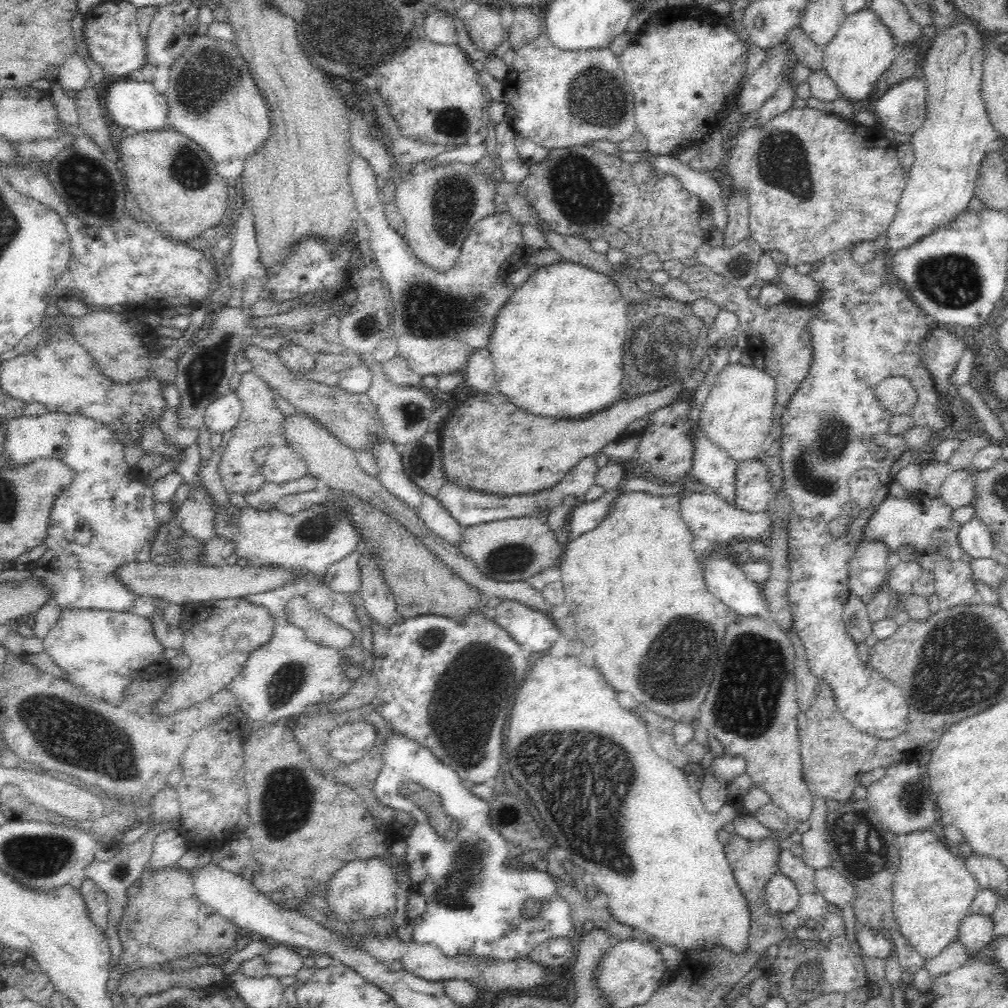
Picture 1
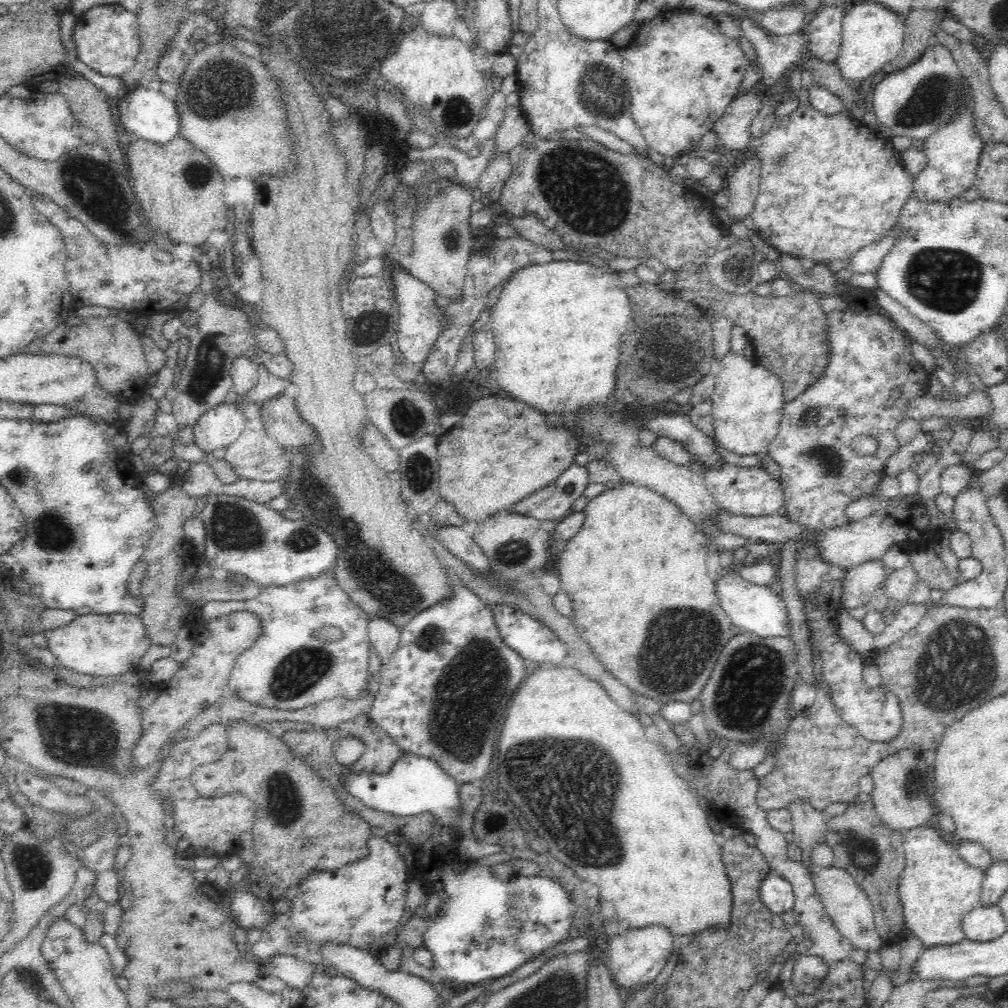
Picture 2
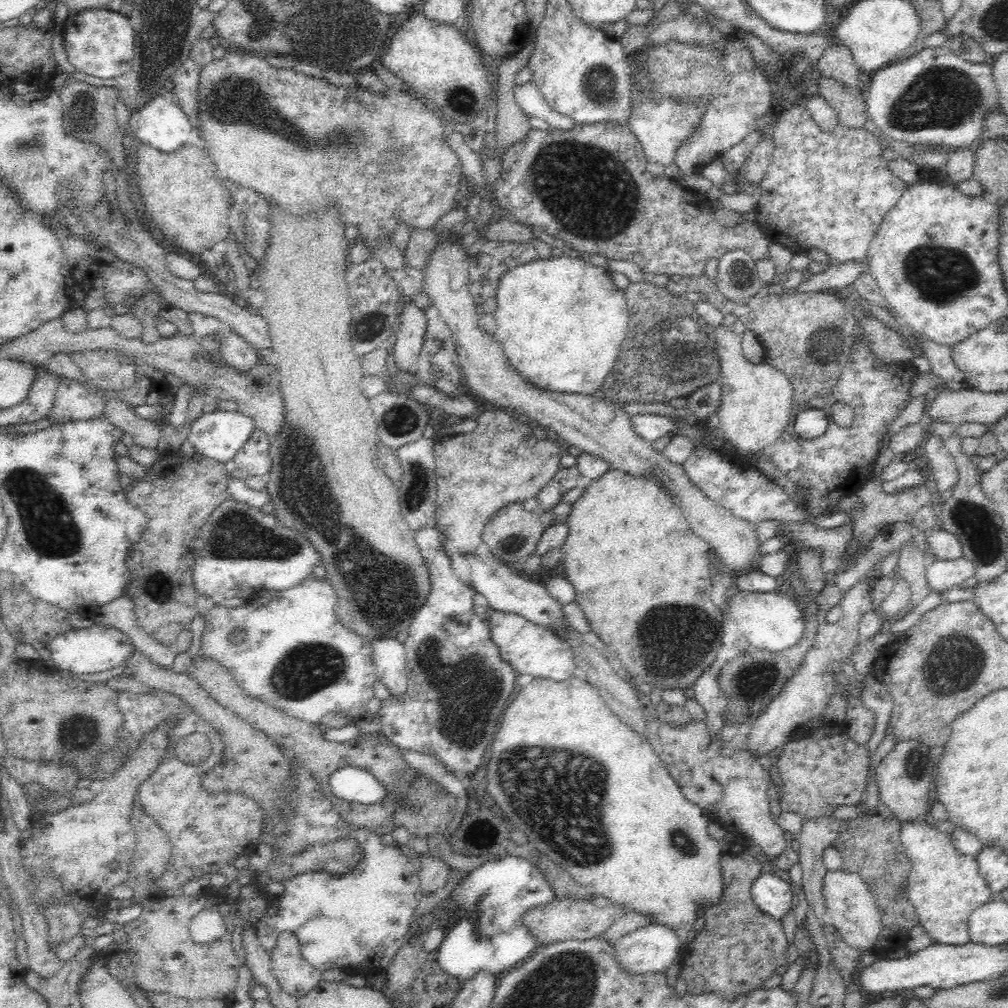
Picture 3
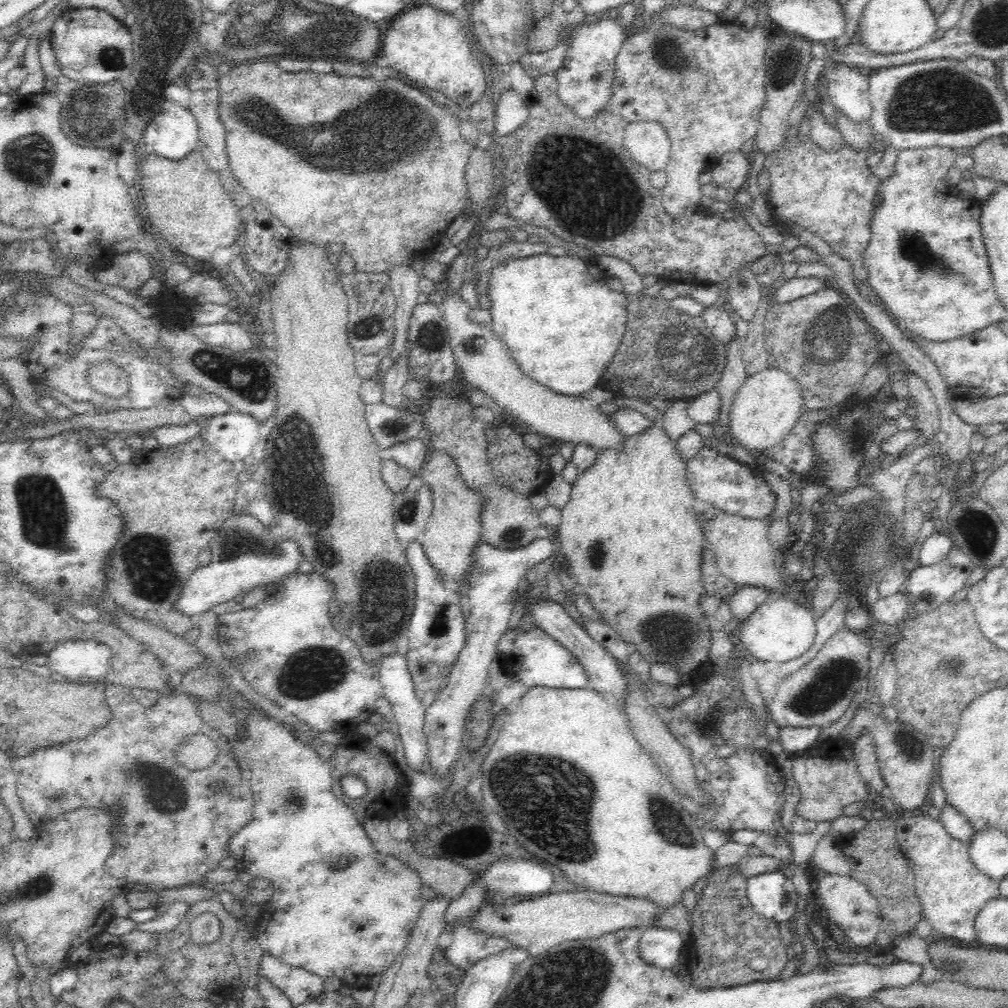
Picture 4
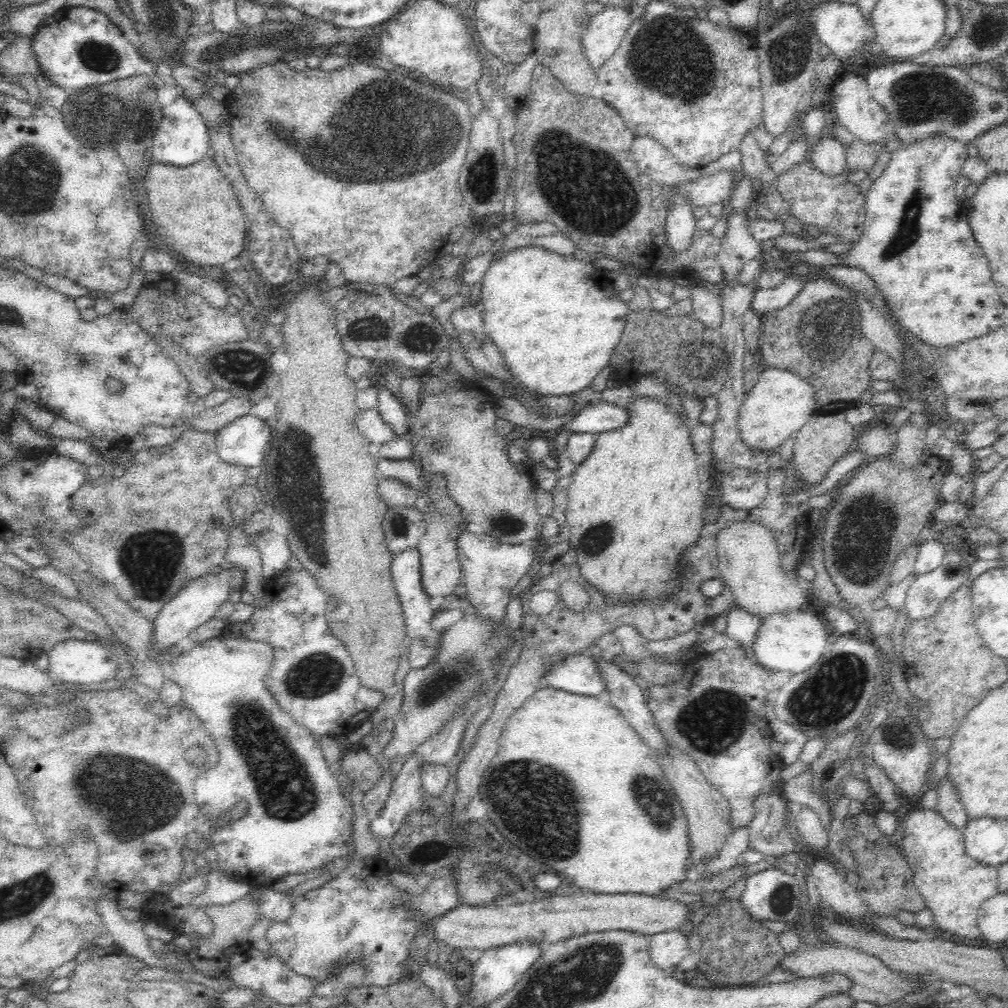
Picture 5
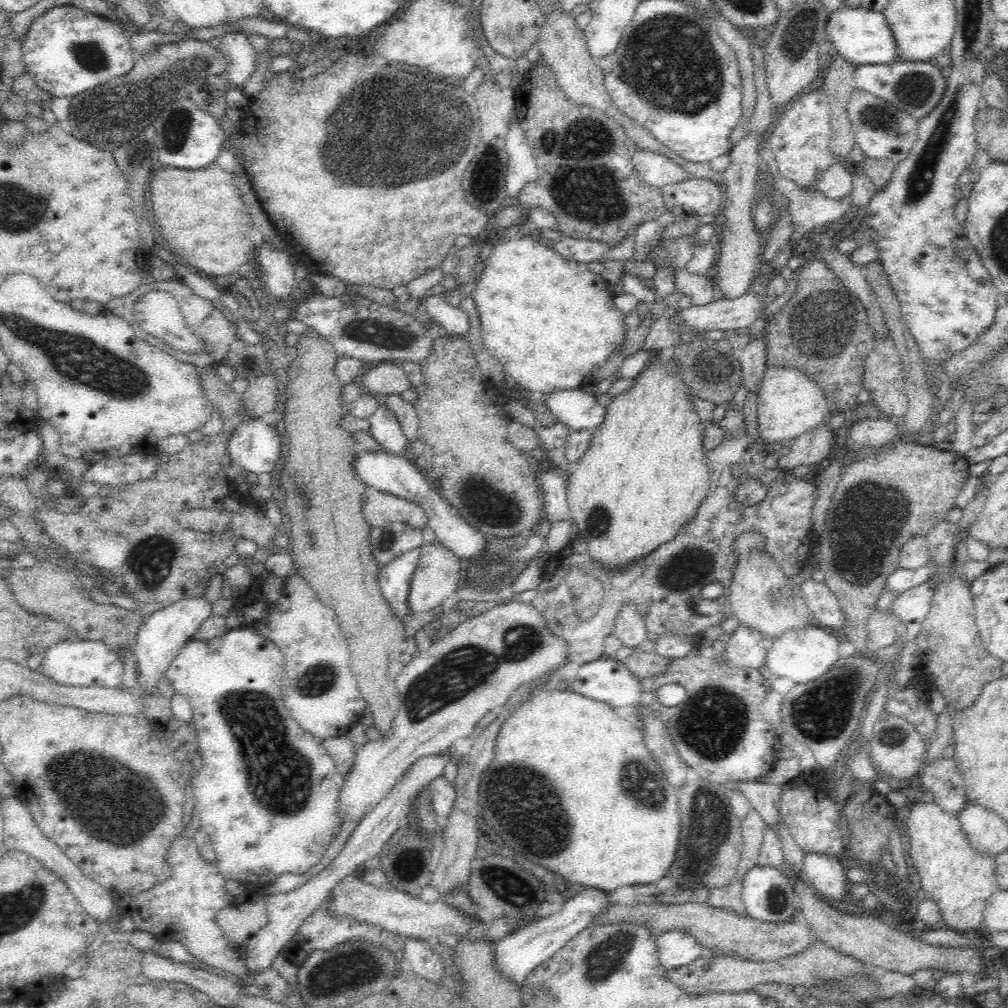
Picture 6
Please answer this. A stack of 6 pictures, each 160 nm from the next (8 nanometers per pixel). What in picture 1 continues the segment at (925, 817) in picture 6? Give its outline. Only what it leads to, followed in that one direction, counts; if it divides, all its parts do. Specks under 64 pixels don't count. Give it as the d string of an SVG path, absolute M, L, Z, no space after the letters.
M929 829L908 833L905 843L899 848L899 855L900 867L893 879L893 915L902 936L927 961L938 956L951 942L959 940L960 921L971 913L969 908L981 886L967 870L961 855L951 845L939 840Z

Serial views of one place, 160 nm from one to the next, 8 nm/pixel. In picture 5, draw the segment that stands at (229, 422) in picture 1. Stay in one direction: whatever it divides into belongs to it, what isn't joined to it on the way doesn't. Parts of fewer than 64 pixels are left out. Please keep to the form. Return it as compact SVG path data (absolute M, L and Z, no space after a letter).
M253 414L233 420L217 431L216 444L224 462L239 467L260 466L268 446L272 422Z

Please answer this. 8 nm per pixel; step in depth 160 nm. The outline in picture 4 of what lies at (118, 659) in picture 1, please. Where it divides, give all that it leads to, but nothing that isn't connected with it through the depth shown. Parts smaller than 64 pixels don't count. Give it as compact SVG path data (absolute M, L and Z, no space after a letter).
M68 639L47 652L47 667L54 677L70 682L95 681L114 666L115 654L106 642Z

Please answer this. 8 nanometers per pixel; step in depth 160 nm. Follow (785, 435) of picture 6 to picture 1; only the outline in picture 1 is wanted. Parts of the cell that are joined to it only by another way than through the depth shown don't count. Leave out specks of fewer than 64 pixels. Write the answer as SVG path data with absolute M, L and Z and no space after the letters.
M742 363L726 364L720 372L708 400L703 404L697 422L701 430L718 448L738 462L756 459L769 449L770 427L774 424L774 405L778 385L774 377L754 365Z

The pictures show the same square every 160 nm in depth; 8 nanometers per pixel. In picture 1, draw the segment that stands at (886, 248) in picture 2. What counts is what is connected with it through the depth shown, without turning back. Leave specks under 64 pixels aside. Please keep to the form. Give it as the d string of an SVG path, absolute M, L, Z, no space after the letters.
M960 18L955 25L951 27L943 27L937 32L934 39L929 42L934 42L934 46L925 47L922 56L922 62L920 65L919 72L926 79L926 102L927 102L927 117L926 120L922 123L920 129L915 130L912 135L910 143L912 143L914 152L915 152L915 161L912 165L912 168L909 170L908 182L906 183L906 188L898 201L897 211L894 217L894 220L890 223L890 226L887 228L886 240L887 245L885 251L888 255L892 252L896 252L901 249L908 249L908 246L914 245L920 238L932 234L936 228L942 228L946 224L950 224L954 220L956 214L960 214L964 208L967 208L970 198L975 195L974 188L978 178L978 173L986 156L988 145L994 140L1000 138L999 132L994 128L994 125L989 121L989 116L987 113L987 108L984 102L984 99L981 97L981 78L982 78L982 62L984 62L984 53L982 50L982 34L980 34L980 28L976 23L972 23L968 18Z

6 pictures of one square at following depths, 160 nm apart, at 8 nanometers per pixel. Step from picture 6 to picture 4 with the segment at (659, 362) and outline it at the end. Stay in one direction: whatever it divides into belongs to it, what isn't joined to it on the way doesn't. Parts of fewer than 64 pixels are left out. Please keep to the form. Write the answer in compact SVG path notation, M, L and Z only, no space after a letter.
M652 420L652 426L646 428L640 434L625 436L622 448L600 448L596 452L596 460L592 466L588 466L578 474L572 483L571 494L566 506L561 508L561 523L556 528L556 537L560 538L560 550L570 563L573 578L592 603L592 606L603 616L605 623L610 625L632 649L642 653L642 656L650 663L663 662L671 664L678 670L681 676L693 675L696 668L700 668L709 661L709 648L711 646L712 628L710 618L704 616L700 610L700 602L703 600L704 585L700 581L700 563L702 562L702 551L706 542L702 526L699 524L697 512L700 506L695 498L693 488L687 481L687 461L684 460L676 448L676 440L672 440L664 430L662 422Z

